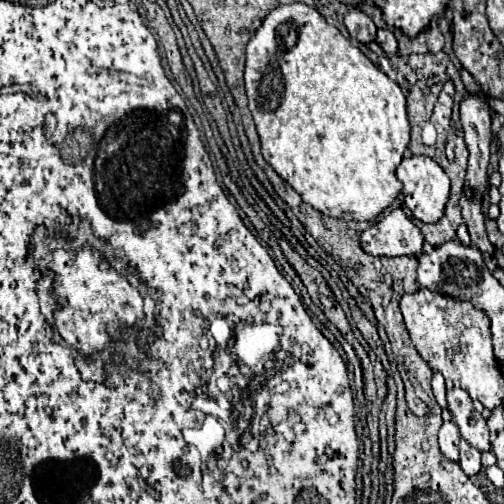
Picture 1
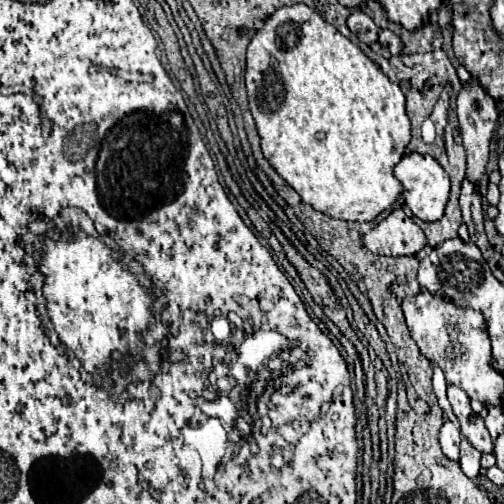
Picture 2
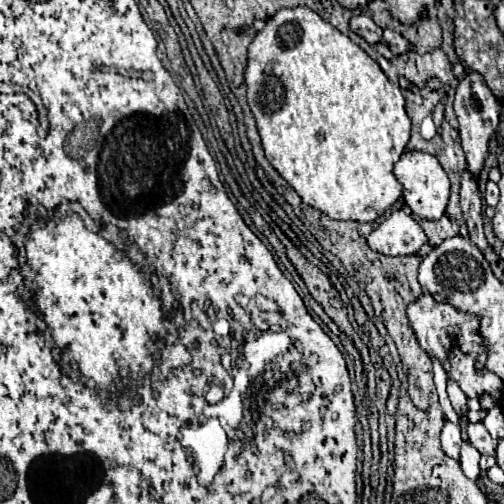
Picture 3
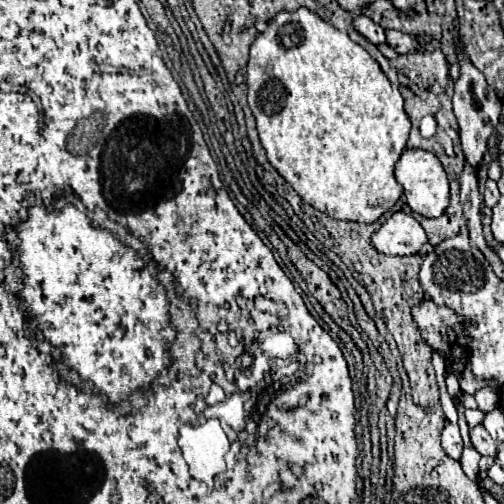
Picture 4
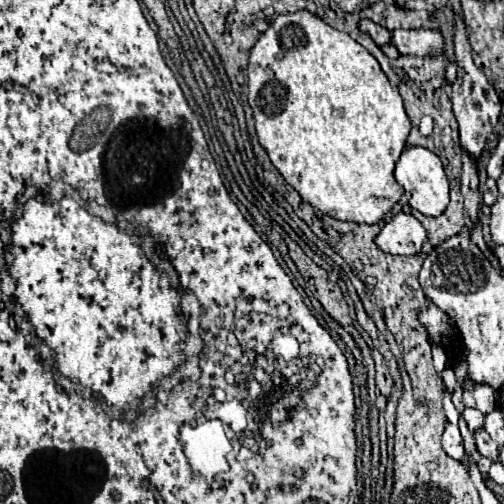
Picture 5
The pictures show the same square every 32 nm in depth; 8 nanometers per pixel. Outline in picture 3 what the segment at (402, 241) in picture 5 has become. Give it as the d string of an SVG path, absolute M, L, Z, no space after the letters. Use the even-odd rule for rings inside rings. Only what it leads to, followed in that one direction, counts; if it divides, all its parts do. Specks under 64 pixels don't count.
M394 210L378 228L370 232L366 244L386 256L410 256L416 254L428 242L418 222L404 210Z

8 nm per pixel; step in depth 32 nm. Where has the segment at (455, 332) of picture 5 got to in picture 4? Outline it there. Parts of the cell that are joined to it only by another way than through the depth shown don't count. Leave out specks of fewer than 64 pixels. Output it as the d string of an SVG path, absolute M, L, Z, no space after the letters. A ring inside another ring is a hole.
M424 296L424 300L420 304L412 306L412 320L414 320L416 328L420 330L420 336L422 336L424 344L444 358L446 370L452 372L458 378L460 388L462 388L464 394L474 396L482 388L488 388L496 394L500 392L500 384L496 380L492 380L492 378L480 380L472 374L472 368L470 368L470 340L472 338L468 336L468 326L470 324L468 324L468 320L464 320L464 316L456 316L456 312L452 312L452 308L438 306L428 296Z

